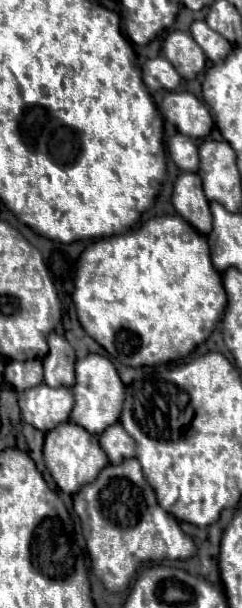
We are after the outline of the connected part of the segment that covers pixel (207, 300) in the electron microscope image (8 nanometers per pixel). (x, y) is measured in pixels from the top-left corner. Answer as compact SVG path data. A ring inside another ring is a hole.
M178 215L154 217L132 232L99 238L88 245L78 261L72 299L84 331L128 367L162 365L186 357L210 337L226 307L222 275L210 261L206 237L198 235Z

